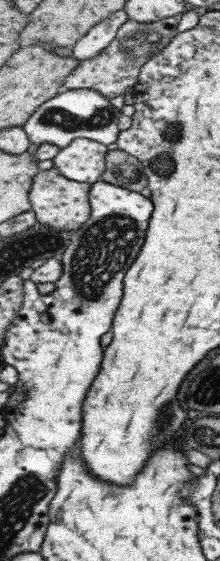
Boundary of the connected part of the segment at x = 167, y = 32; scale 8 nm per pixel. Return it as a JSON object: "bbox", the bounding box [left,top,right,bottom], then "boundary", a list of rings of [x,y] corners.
{"bbox":[62,16,180,100],"boundary":[[[170,16],[156,20],[156,22],[142,23],[128,19],[118,30],[110,44],[94,58],[79,62],[78,68],[71,72],[71,75],[62,86],[62,92],[77,89],[87,89],[98,92],[110,100],[112,97],[121,95],[129,90],[138,80],[139,70],[154,53],[158,53],[170,39],[176,35],[176,26],[180,18]]]}

